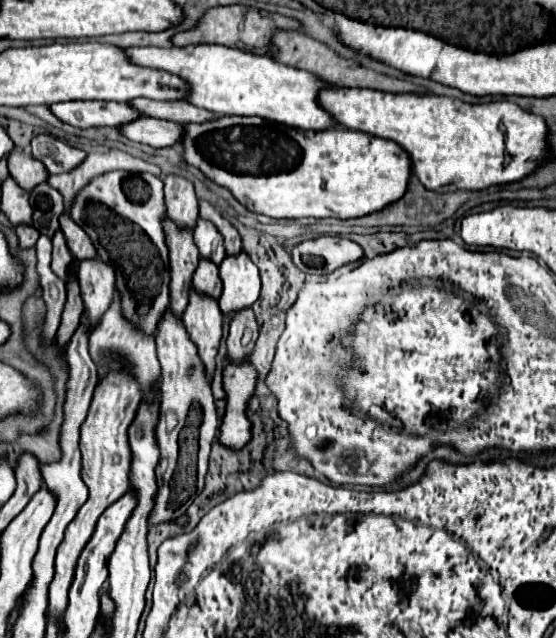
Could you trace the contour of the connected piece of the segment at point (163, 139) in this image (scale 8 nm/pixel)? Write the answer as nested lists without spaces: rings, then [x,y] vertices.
[[[140,116],[134,122],[126,122],[120,128],[120,134],[132,142],[148,144],[154,148],[172,146],[174,138],[178,138],[178,124],[168,120],[158,120],[150,116]]]

